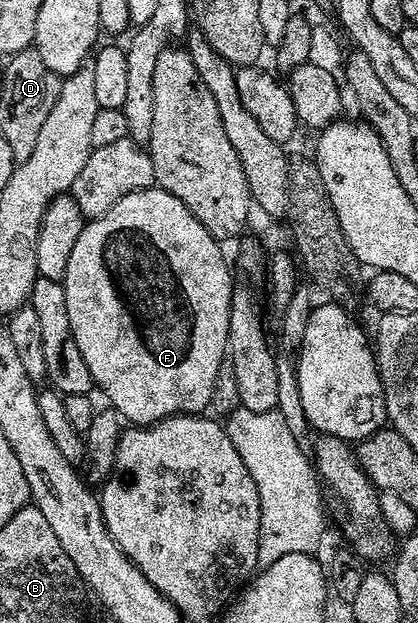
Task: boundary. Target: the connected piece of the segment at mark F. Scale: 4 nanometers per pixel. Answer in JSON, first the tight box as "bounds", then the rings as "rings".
{"bounds":[64,185,235,425],"rings":[[[156,185],[145,187],[142,191],[127,193],[107,213],[98,219],[90,219],[85,224],[83,233],[79,233],[79,241],[75,241],[75,249],[71,249],[71,258],[67,261],[67,273],[64,277],[67,293],[67,318],[71,320],[71,333],[75,333],[75,345],[79,345],[79,353],[83,353],[83,361],[87,361],[87,369],[91,369],[96,390],[106,395],[108,406],[112,407],[122,420],[133,425],[157,423],[160,419],[169,419],[172,415],[200,415],[213,402],[215,377],[222,363],[227,359],[229,346],[229,306],[233,303],[235,282],[229,276],[229,263],[221,252],[222,244],[171,193]]]}

